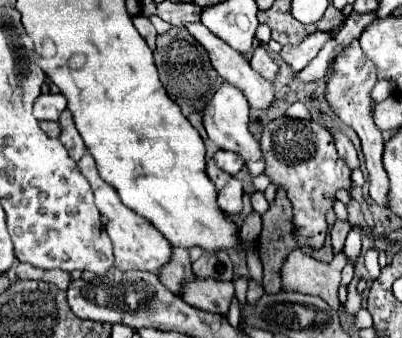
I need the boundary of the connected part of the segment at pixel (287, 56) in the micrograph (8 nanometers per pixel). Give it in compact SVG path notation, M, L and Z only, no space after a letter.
M315 32L315 34L311 34L311 36L307 36L301 44L297 44L297 46L283 46L283 50L281 50L281 60L285 62L285 64L289 64L291 66L291 70L293 72L299 72L299 70L303 70L305 66L307 66L307 62L311 60L311 58L315 58L315 54L321 50L321 46L327 42L331 38L331 34L327 34L327 32Z

